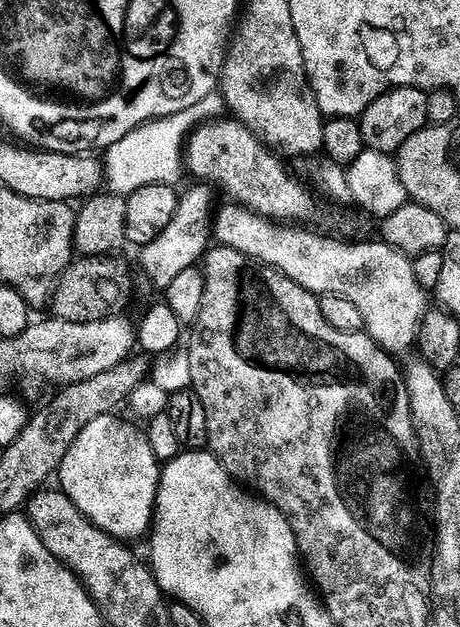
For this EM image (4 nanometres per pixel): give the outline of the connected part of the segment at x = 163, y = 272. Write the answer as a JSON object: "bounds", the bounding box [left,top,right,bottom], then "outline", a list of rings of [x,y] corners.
{"bounds":[140,183,214,290],"outline":[[[197,183],[189,192],[183,191],[179,197],[176,215],[171,224],[157,237],[152,244],[141,249],[140,262],[149,278],[159,287],[165,290],[172,284],[182,271],[197,265],[207,254],[212,244],[214,214],[210,204],[213,190],[205,183]]]}

